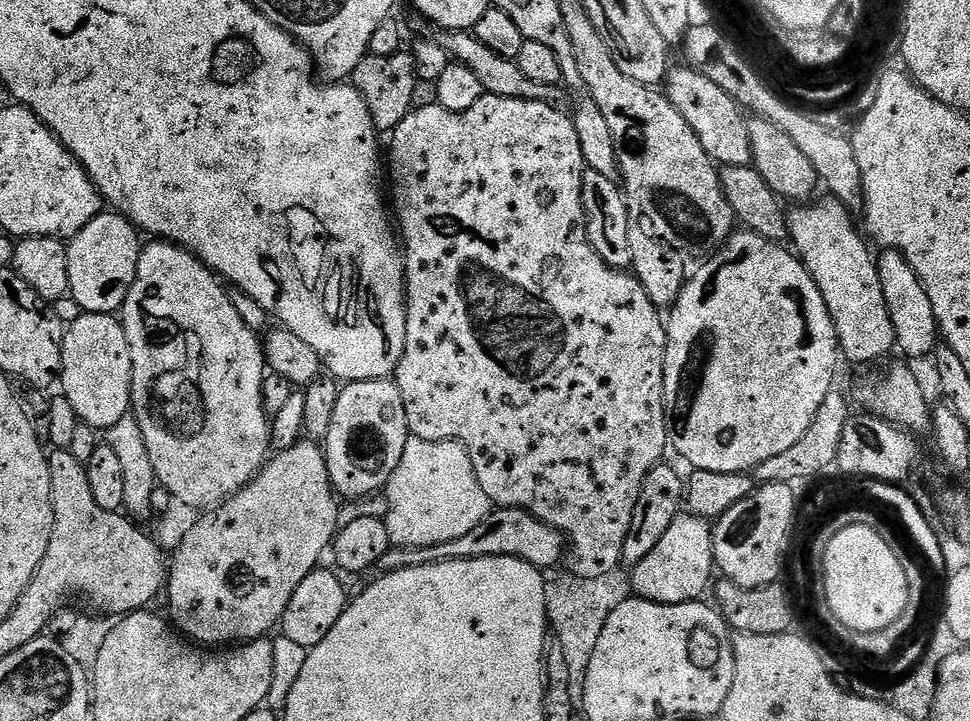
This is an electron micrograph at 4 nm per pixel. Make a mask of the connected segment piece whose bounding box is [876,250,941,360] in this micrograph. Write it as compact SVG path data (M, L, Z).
M884 250L876 261L878 278L882 278L882 295L886 297L886 310L890 310L890 322L894 322L896 348L901 357L921 358L932 354L941 339L940 327L934 318L934 306L930 306L930 297L918 282L910 262L900 252Z

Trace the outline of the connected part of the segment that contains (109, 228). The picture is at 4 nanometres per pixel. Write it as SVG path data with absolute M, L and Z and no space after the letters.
M115 210L101 211L77 236L67 241L70 262L70 296L77 300L83 313L121 311L136 281L142 236L136 225Z

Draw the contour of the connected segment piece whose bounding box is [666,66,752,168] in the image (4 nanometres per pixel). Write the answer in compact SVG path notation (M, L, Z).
M673 67L666 77L666 95L669 102L690 122L690 130L702 142L702 150L717 165L730 166L751 165L752 151L748 137L748 120L739 104L722 90L722 86L714 86L710 78L694 74L690 67Z

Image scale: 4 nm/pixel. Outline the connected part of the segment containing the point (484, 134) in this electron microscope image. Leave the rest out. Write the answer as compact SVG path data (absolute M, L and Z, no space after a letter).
M485 94L485 95L483 95L483 96L480 96L480 97L479 97L479 98L478 98L478 102L474 102L474 106L470 106L470 110L462 110L462 111L461 111L461 112L455 112L455 111L454 111L454 110L446 110L446 109L445 109L445 108L444 108L444 107L443 107L443 106L442 106L442 105L441 105L441 104L437 104L437 103L436 103L436 104L435 104L435 105L434 105L434 106L426 106L426 107L425 107L425 108L413 108L413 109L412 109L412 111L411 111L411 112L408 112L408 113L407 113L407 114L406 114L406 118L402 118L402 122L398 122L398 126L397 126L397 127L396 127L396 128L393 128L393 129L392 129L392 131L391 131L391 133L390 133L390 139L392 139L392 145L390 145L390 146L389 146L389 148L388 148L388 176L389 176L389 178L390 178L390 179L392 179L392 196L391 196L391 192L390 192L390 204L391 204L391 207L392 207L392 208L393 208L393 209L394 209L394 220L395 220L395 223L396 223L396 224L397 224L397 225L398 225L398 236L399 236L399 239L400 239L400 240L401 240L401 241L402 241L402 251L403 251L403 253L404 253L404 283L405 283L405 285L406 285L406 303L407 303L407 305L408 305L408 309L407 309L407 310L406 310L406 346L405 346L405 347L404 347L404 353L403 353L403 354L402 354L402 358L401 358L401 359L400 359L400 361L399 361L399 362L398 362L398 366L397 366L397 367L396 367L396 370L395 370L395 373L394 373L394 379L395 379L395 382L396 382L396 385L397 385L397 386L398 386L398 390L399 390L399 391L400 391L400 393L401 393L401 394L402 394L402 406L406 406L406 422L407 422L407 423L408 423L408 430L409 430L409 433L411 433L411 435L412 435L412 436L417 436L417 437L418 437L418 438L422 438L422 439L423 439L423 440L425 440L425 441L426 441L426 442L442 442L442 441L443 441L443 440L457 440L457 442L458 442L458 443L460 443L460 445L462 445L462 447L464 447L464 449L466 449L466 450L467 450L467 452L468 452L468 453L469 453L469 454L470 454L470 462L474 462L474 474L478 474L478 483L479 483L479 484L480 484L480 485L482 485L482 490L486 490L486 498L490 498L490 499L491 499L491 500L492 500L492 503L493 503L493 505L496 505L496 506L499 506L499 507L502 507L502 508L525 508L525 509L526 509L526 510L527 510L527 512L529 512L529 513L530 513L530 514L534 514L534 518L538 518L538 519L539 519L539 520L541 520L541 521L542 521L542 522L546 522L546 523L547 523L547 524L549 524L549 526L551 526L551 527L552 527L552 528L557 528L557 529L558 529L558 531L560 531L560 533L561 533L561 534L563 534L563 535L564 535L564 539L565 539L565 541L566 541L566 544L567 544L567 547L568 547L568 549L567 549L567 552L566 552L566 564L567 564L567 560L568 560L568 566L566 566L566 568L567 568L567 571L568 571L568 572L569 572L569 573L572 573L572 574L574 574L574 575L576 575L576 576L577 576L577 577L578 577L578 578L595 578L595 577L601 577L601 575L602 575L602 574L610 574L610 573L611 573L611 572L614 572L614 571L616 571L616 569L619 569L619 568L620 568L620 567L621 567L621 564L622 564L622 546L623 546L623 545L624 545L624 543L625 543L625 542L626 542L626 533L627 533L627 532L629 532L629 531L630 531L630 518L634 518L634 506L638 506L638 494L642 494L642 482L646 482L646 474L650 474L650 470L654 470L654 469L655 469L655 468L656 468L656 465L657 465L657 464L659 464L659 463L661 463L661 461L663 461L663 460L664 460L664 459L665 459L665 456L664 456L664 451L666 451L666 450L667 450L667 452L668 452L668 451L669 451L669 448L670 448L670 443L669 443L669 439L668 439L668 432L667 432L667 426L668 426L668 419L667 419L667 418L666 418L666 414L665 414L665 413L664 413L664 359L665 359L665 358L666 358L666 346L667 346L667 345L668 345L668 329L667 329L667 327L666 327L666 324L665 324L665 321L664 321L664 320L663 320L663 319L662 319L662 312L661 312L661 309L659 309L659 308L657 308L657 307L656 307L656 304L655 304L655 303L654 303L654 301L652 301L652 299L650 299L650 298L649 298L649 296L648 296L648 295L647 295L647 294L646 294L646 290L645 290L645 289L644 289L644 288L643 288L643 287L642 287L642 285L640 285L640 282L639 282L639 280L637 280L637 279L636 279L636 277L635 277L635 275L633 275L633 273L632 273L632 272L631 272L631 271L628 271L628 270L621 270L621 269L619 269L619 268L611 268L611 266L609 266L609 265L608 265L608 264L607 264L607 263L606 263L606 262L602 262L602 258L598 258L598 254L597 254L597 253L596 253L596 251L595 251L595 250L594 250L594 246L590 246L590 238L589 238L589 237L588 237L588 231L587 231L587 230L586 230L586 214L585 214L585 213L584 213L584 207L583 207L583 206L582 206L582 178L583 178L583 177L584 177L584 170L585 170L585 167L586 167L586 165L585 165L585 162L584 162L584 159L583 159L583 158L582 158L582 146L581 146L581 144L579 144L579 142L578 142L578 130L574 130L574 126L573 126L573 125L572 125L572 117L571 117L571 115L569 115L569 113L568 113L568 112L567 112L567 111L565 111L565 112L559 112L559 110L558 110L558 109L556 109L556 107L557 107L557 105L556 105L556 104L555 104L555 103L552 103L552 102L549 102L549 101L547 101L547 100L519 100L519 99L518 99L518 98L502 98L502 97L501 97L501 96L490 96L490 95L487 95L487 94Z

